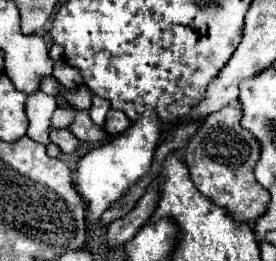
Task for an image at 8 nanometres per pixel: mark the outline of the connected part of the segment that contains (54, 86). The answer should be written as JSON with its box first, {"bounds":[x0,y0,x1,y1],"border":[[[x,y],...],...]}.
{"bounds":[40,76,60,96],"border":[[[46,76],[44,80],[42,80],[42,84],[40,84],[40,90],[44,92],[44,94],[50,94],[50,96],[56,96],[58,92],[60,92],[60,82],[54,78],[54,76]]]}

